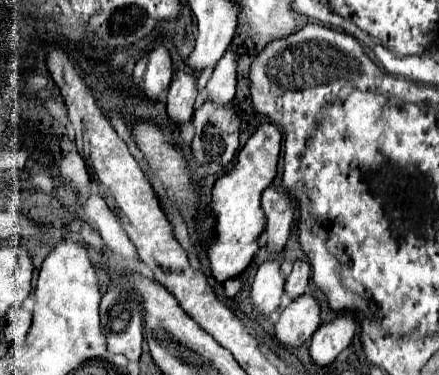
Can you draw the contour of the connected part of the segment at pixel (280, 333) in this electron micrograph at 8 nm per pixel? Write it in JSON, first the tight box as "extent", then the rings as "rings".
{"extent":[275,293,321,345],"rings":[[[303,293],[283,309],[279,321],[275,323],[275,337],[283,345],[303,345],[321,323],[319,313],[319,301],[311,293]]]}

